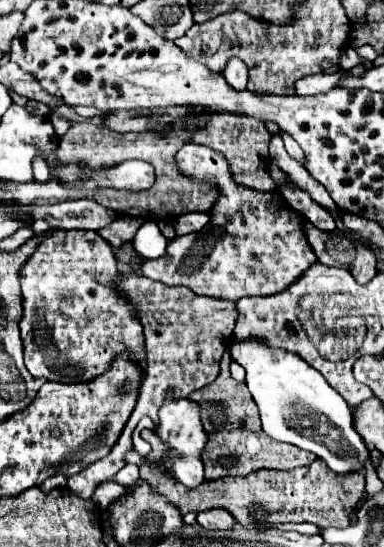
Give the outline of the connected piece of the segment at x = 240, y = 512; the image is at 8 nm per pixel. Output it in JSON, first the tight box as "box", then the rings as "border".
{"box":[140,459,364,529],"border":[[[322,459],[306,467],[292,470],[260,469],[246,477],[226,477],[216,481],[206,481],[198,489],[186,489],[182,483],[168,477],[154,477],[146,465],[142,465],[140,475],[156,495],[164,495],[170,503],[178,507],[184,515],[188,511],[200,513],[212,507],[228,509],[242,527],[250,523],[314,523],[322,529],[326,527],[348,527],[350,511],[358,503],[364,491],[364,475],[362,473],[332,473]]]}

